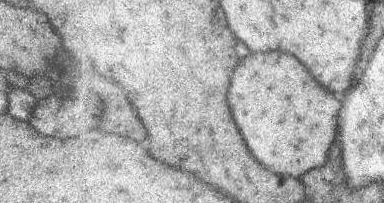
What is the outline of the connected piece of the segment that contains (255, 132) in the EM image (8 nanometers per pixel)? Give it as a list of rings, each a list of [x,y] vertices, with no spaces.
[[[272,52],[244,58],[228,96],[232,98],[236,120],[246,132],[248,146],[252,146],[252,152],[264,166],[299,179],[314,168],[326,166],[330,148],[338,140],[342,102],[294,54]]]

